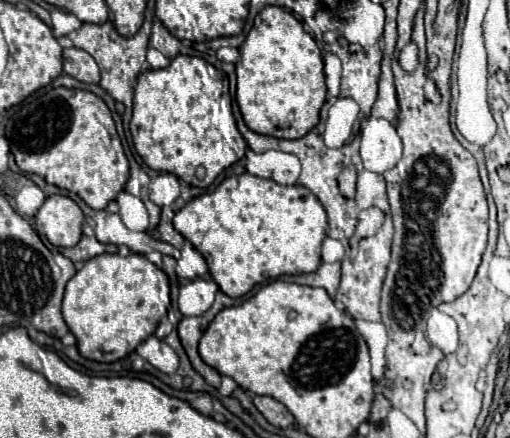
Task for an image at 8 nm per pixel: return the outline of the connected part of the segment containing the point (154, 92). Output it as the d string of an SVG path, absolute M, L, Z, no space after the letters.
M180 54L166 68L148 70L138 76L130 132L136 152L142 156L144 164L158 172L170 172L198 188L210 186L216 180L216 176L234 162L238 162L248 148L246 140L242 138L234 122L228 76L198 56Z

